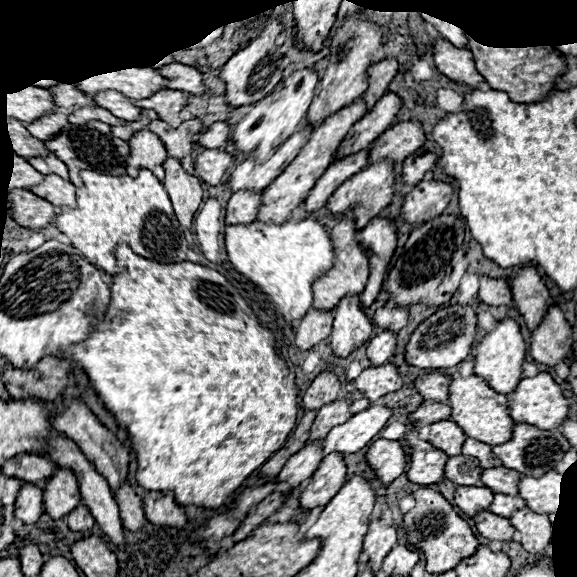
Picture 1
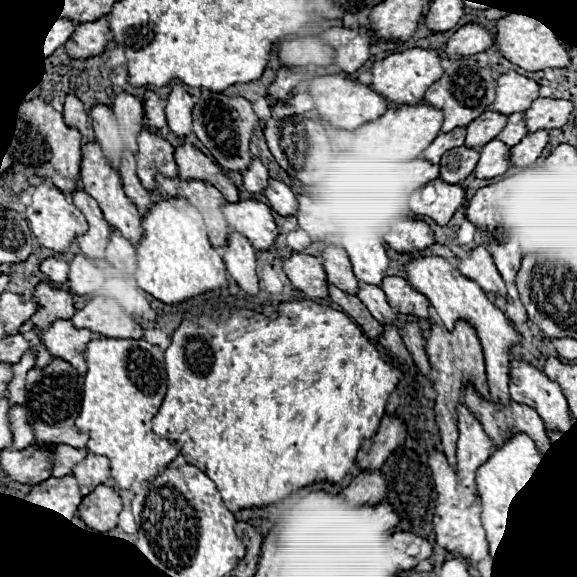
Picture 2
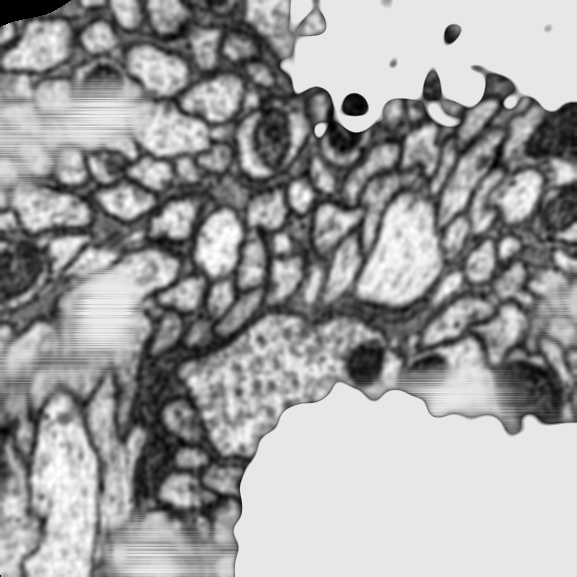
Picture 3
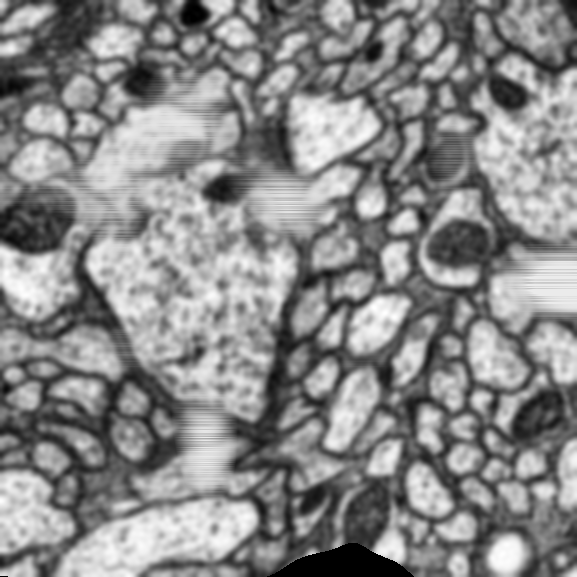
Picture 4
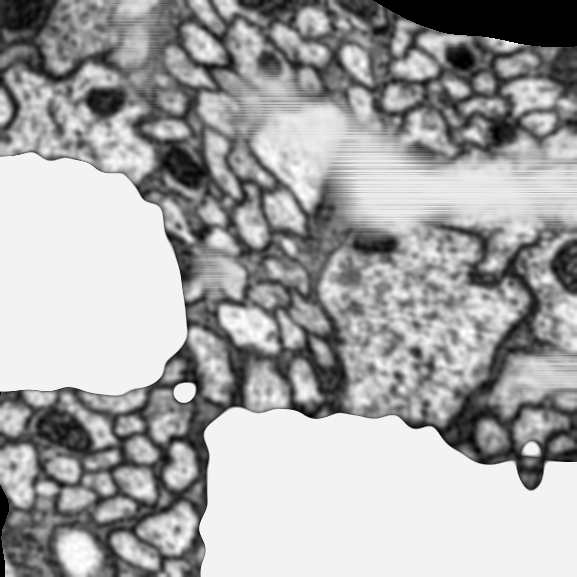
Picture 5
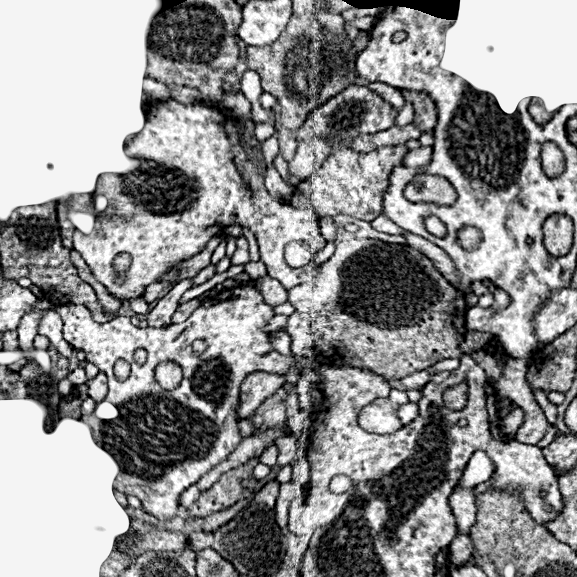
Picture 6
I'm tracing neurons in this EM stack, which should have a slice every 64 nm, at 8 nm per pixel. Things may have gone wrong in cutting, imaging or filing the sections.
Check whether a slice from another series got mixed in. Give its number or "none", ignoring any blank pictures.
6

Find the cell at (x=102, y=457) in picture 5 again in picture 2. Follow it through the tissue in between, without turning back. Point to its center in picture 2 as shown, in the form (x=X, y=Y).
(x=483, y=129)

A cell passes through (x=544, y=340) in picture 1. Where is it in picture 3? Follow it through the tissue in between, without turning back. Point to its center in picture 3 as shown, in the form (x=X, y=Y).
(x=203, y=43)

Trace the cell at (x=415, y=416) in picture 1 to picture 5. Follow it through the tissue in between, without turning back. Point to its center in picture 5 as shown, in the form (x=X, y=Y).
(x=171, y=372)

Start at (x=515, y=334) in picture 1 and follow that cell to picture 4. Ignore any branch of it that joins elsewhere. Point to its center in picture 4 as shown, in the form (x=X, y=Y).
(x=511, y=302)

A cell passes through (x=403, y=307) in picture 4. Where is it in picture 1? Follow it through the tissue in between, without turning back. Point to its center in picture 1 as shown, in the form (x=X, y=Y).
(x=348, y=438)

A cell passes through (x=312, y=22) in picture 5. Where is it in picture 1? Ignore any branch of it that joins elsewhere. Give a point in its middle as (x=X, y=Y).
(x=280, y=115)

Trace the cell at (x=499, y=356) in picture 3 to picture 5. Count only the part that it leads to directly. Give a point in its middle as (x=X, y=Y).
(x=424, y=142)

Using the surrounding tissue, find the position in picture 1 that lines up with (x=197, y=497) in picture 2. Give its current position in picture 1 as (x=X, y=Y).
(x=83, y=305)

